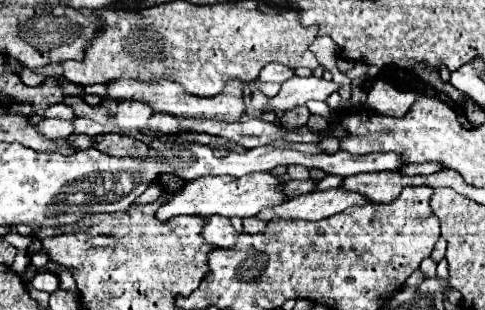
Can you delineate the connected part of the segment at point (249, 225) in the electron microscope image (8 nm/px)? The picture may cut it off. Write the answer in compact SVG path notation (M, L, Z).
M246 218L246 220L242 220L242 222L244 222L244 232L246 232L246 234L260 234L260 232L266 230L266 222L262 222L262 220Z

